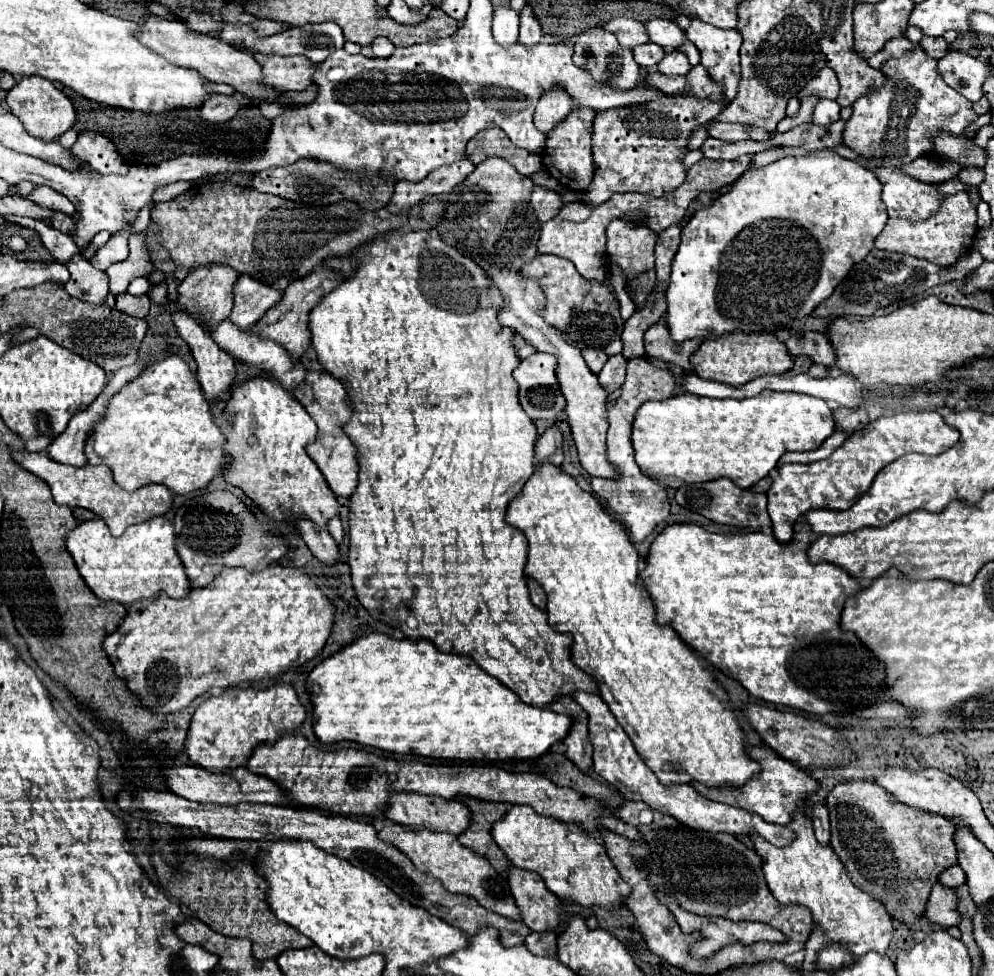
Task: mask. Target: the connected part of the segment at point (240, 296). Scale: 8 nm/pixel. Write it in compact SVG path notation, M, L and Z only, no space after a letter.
M238 276L234 282L234 306L228 316L228 320L242 330L250 330L268 308L272 308L276 302L280 302L282 294L280 290L272 286L264 286L262 282L256 282L252 276Z

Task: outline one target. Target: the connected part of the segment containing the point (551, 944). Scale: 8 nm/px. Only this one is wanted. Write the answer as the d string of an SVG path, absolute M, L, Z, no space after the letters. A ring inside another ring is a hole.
M532 932L526 938L526 946L538 956L556 956L556 934L552 932Z

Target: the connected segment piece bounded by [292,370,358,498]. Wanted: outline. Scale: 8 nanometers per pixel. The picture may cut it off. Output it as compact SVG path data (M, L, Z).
M308 370L308 382L304 382L304 386L300 386L300 390L296 390L292 394L306 408L306 412L312 416L312 420L318 426L316 440L306 446L308 456L314 458L316 466L326 476L330 488L338 496L350 498L350 494L356 488L356 480L358 480L358 458L356 458L354 444L342 432L342 424L352 416L352 410L346 404L346 390L344 390L344 386L334 376L330 376L328 372Z

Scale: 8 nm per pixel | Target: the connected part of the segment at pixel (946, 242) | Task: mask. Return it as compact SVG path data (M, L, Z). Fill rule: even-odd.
M960 192L956 196L946 198L942 202L940 210L924 222L890 218L886 222L882 234L876 238L876 248L890 250L890 252L902 252L902 254L912 254L916 258L922 258L922 260L928 260L932 264L940 264L940 266L948 268L972 248L972 240L974 240L976 230L978 230L976 208L970 204L968 194Z

